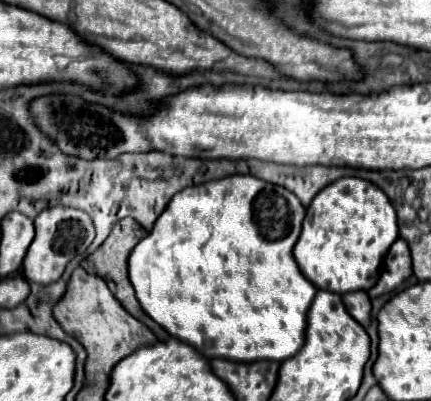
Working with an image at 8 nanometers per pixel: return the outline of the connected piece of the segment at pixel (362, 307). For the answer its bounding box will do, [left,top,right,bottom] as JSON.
[341,291,371,327]

